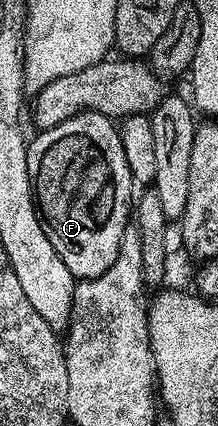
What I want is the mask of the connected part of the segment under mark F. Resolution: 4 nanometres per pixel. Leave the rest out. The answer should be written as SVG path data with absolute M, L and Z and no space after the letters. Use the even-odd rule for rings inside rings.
M82 111L53 129L39 131L36 136L27 148L27 164L45 237L49 237L61 261L65 261L65 269L69 269L76 280L97 278L116 261L126 229L133 219L133 180L129 161L125 161L125 149L121 149L119 128L108 115Z

